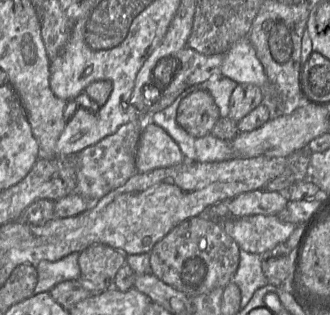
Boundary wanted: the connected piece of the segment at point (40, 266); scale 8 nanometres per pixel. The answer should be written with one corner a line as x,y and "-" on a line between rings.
79,252
71,253
56,261
42,260
36,265
38,279
34,294
49,292
56,284
80,280

